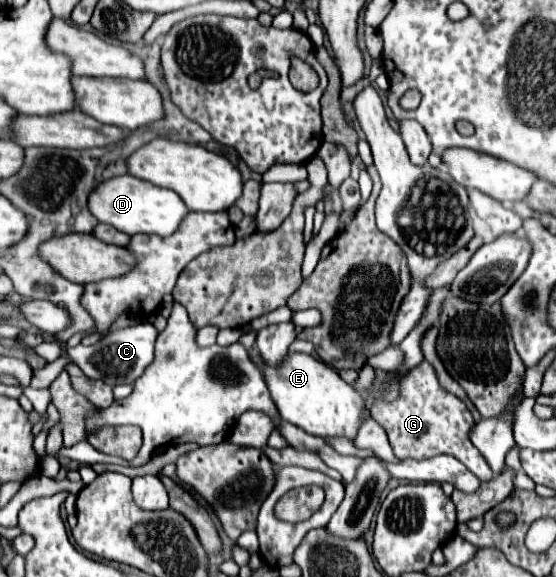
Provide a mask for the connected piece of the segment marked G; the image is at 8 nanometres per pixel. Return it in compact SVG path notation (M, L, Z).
M428 361L406 373L400 379L400 397L392 403L376 403L372 407L372 417L386 431L390 447L398 459L420 461L446 453L464 463L480 481L488 481L494 477L486 459L468 439L468 431L474 423L472 413L456 395L440 387L436 371Z

